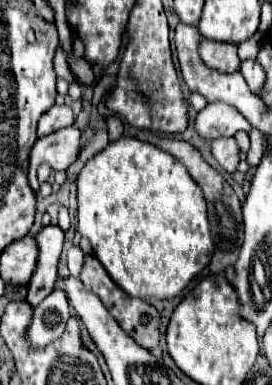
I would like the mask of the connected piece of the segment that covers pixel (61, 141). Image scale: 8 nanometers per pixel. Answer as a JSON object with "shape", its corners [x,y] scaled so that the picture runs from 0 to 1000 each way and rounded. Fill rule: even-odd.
{"shape":[[[257,325],[191,351],[169,351],[162,361],[140,361],[110,397],[110,486],[125,481],[125,491],[140,496],[132,439],[147,423],[176,423],[199,444],[243,444],[294,397],[294,356],[301,340]]]}

